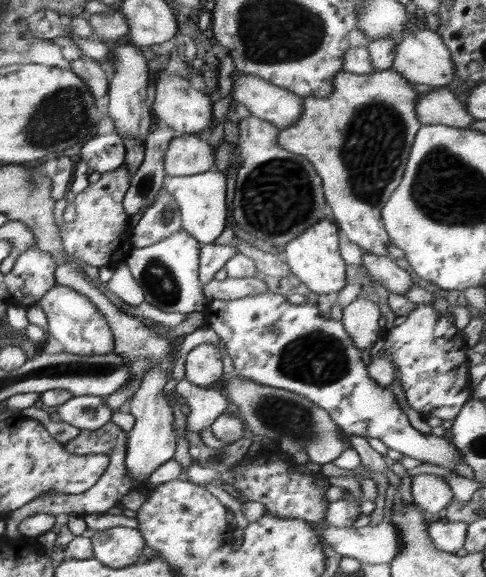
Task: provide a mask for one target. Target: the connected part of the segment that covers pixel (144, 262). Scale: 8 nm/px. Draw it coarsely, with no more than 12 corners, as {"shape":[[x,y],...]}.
{"shape":[[181,227],[124,263],[144,301],[204,312],[201,246]]}

